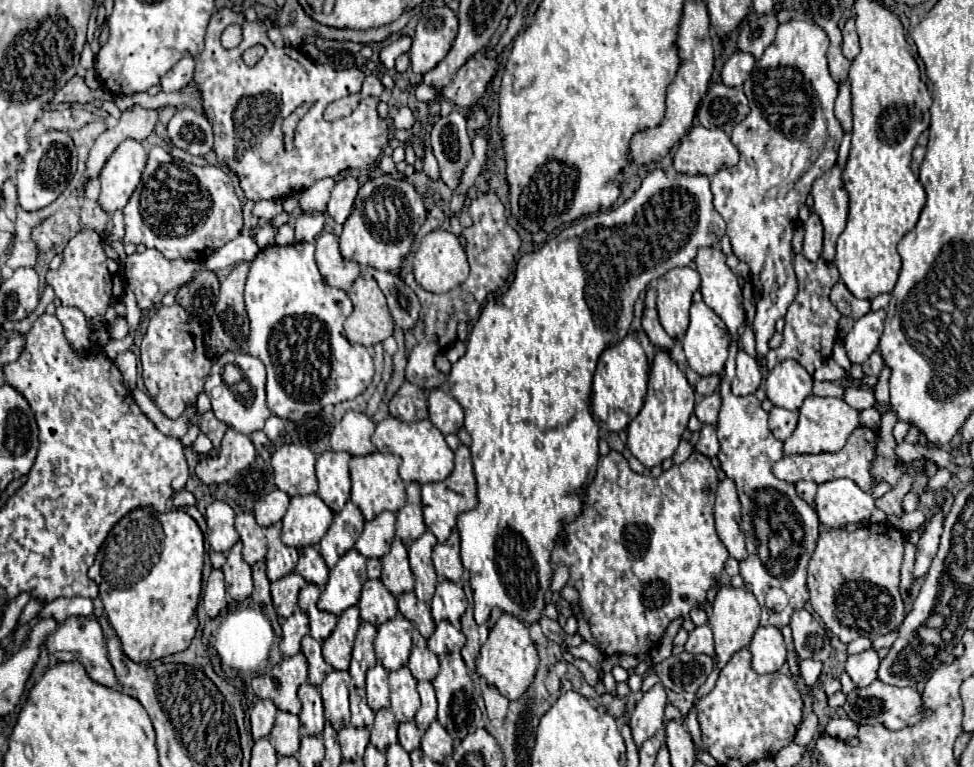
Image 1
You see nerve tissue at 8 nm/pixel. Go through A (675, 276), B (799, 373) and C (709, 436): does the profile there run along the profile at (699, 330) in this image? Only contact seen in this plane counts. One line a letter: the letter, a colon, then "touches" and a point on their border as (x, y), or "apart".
A: touches (688, 322)
B: apart
C: apart

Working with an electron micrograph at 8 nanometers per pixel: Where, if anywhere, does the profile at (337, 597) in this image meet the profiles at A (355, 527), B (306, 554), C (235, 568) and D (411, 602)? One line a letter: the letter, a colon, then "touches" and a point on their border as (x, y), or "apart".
A: touches (341, 557)
B: touches (327, 578)
C: apart
D: apart

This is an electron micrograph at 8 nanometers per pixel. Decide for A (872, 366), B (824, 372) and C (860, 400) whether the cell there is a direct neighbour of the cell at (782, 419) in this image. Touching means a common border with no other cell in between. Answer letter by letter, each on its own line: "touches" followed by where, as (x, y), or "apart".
A: apart
B: apart
C: apart

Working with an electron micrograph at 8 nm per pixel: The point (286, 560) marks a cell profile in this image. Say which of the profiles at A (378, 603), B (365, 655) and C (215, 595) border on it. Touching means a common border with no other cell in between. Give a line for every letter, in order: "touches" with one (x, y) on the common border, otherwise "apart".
A: apart
B: apart
C: apart

